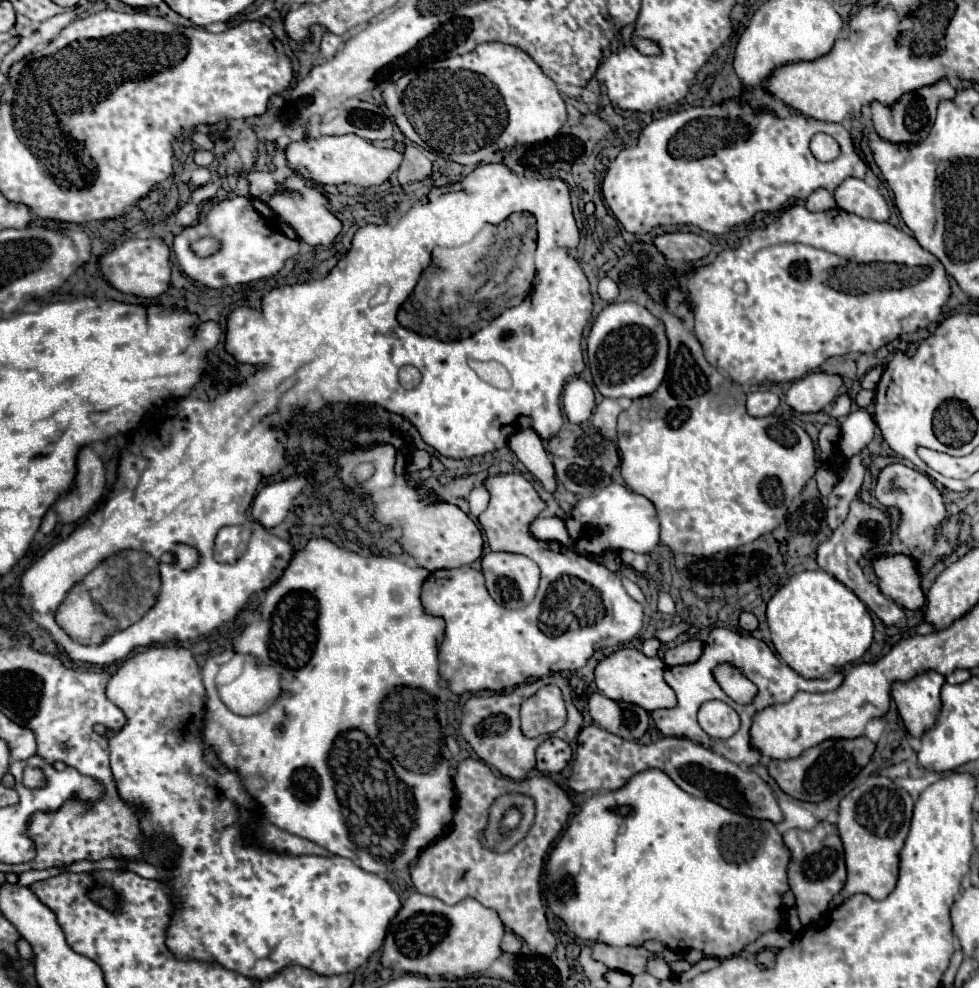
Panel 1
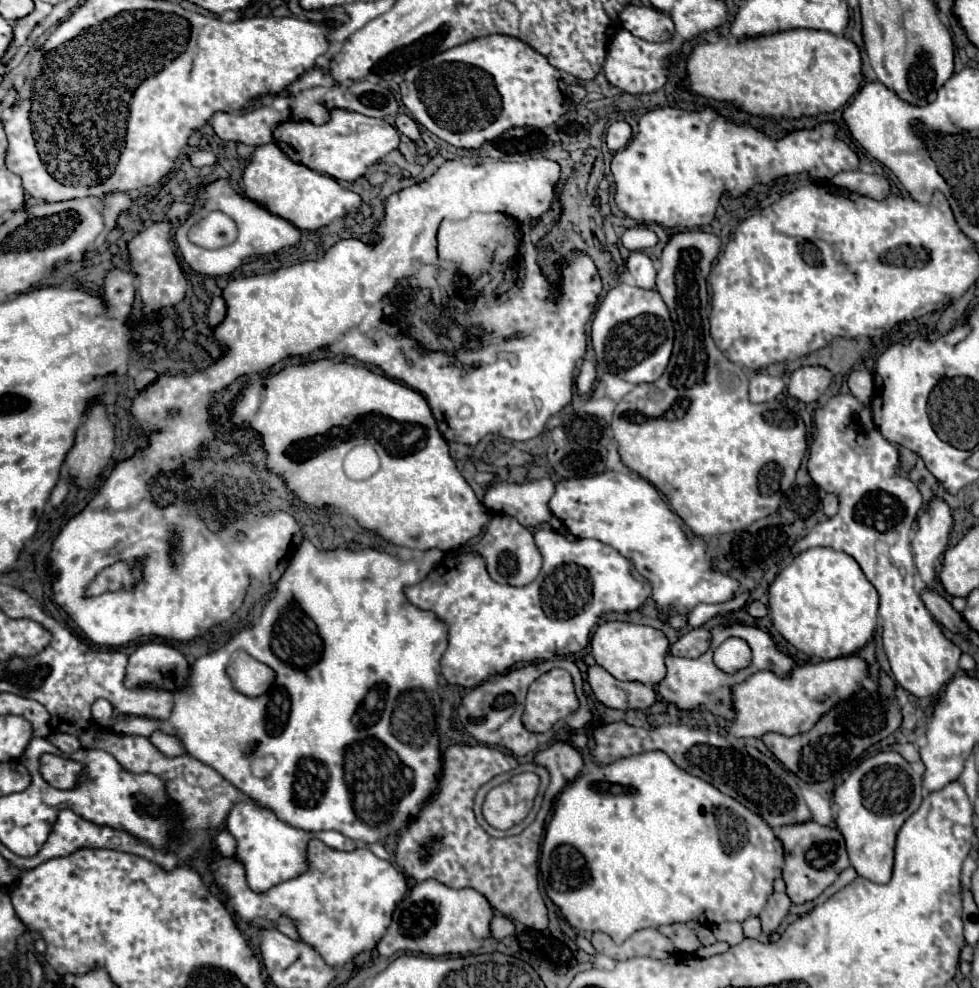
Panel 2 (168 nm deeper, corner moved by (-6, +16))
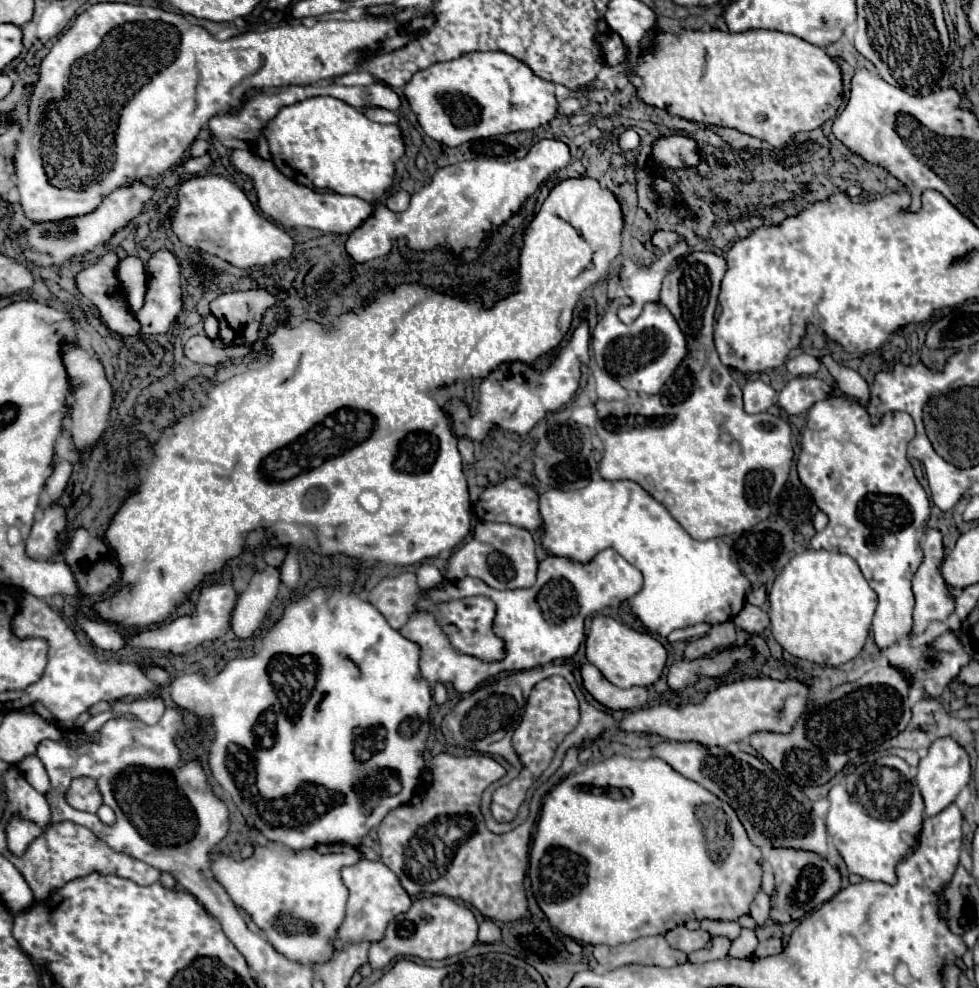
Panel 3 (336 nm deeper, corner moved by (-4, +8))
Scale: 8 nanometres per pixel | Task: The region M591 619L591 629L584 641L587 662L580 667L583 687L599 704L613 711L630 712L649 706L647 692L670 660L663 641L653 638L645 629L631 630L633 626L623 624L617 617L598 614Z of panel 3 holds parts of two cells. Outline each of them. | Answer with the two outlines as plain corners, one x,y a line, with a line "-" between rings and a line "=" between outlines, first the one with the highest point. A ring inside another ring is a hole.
598,614
591,619
591,629
584,641
586,660
597,667
610,684
618,688
641,686
651,689
670,660
663,641
653,638
645,629
639,629
643,632
631,630
633,626
623,624
617,617
=
589,661
581,665
580,671
583,679
582,685
588,694
610,710
630,712
644,709
650,704
650,701
647,702
647,692
650,692
648,687
618,688
610,684
609,680
605,679
598,668

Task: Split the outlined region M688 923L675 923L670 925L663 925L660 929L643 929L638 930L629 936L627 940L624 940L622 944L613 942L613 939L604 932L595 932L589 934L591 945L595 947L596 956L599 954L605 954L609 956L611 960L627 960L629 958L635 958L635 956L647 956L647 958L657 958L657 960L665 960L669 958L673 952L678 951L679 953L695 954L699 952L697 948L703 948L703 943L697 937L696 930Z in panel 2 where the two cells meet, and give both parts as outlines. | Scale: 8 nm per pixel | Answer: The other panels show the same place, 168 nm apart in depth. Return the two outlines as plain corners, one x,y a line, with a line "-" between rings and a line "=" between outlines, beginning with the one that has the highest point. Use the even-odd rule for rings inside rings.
675,923
670,925
663,925
660,927
660,932
671,940
674,948
679,953
695,954
699,952
697,948
703,948
703,943
697,937
696,930
688,923
=
660,929
638,930
624,940
622,944
613,942
613,939
604,932
589,934
591,945
595,947
596,956
605,954
611,960
627,960
635,956
647,956
665,960
675,952
674,944
660,932

